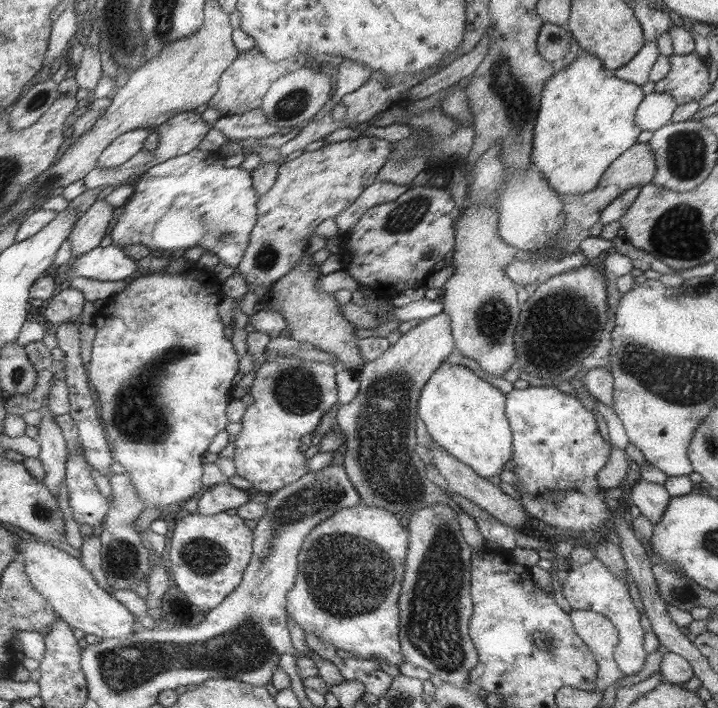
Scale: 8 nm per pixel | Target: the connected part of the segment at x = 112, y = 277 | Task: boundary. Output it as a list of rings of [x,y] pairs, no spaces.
[[[114,244],[100,246],[70,260],[68,274],[73,277],[114,282],[124,280],[138,270],[136,260]]]

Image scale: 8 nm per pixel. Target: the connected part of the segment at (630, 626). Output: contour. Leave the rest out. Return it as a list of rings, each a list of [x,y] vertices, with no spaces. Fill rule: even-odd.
[[[595,558],[580,568],[568,570],[562,576],[562,594],[573,610],[594,611],[606,617],[616,627],[619,643],[613,657],[619,669],[626,676],[630,676],[638,674],[644,668],[646,650],[644,650],[644,630],[640,628],[640,614],[634,608],[628,588],[624,588],[622,581],[624,580],[616,580],[616,575],[608,569],[605,563]]]

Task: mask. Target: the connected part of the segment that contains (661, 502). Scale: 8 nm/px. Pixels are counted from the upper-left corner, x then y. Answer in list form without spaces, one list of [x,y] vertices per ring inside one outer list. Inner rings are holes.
[[[640,478],[630,492],[630,500],[640,509],[642,516],[656,526],[664,516],[671,497],[664,485],[652,484]]]

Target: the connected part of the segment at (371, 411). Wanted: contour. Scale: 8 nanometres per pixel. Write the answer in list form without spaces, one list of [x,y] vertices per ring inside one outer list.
[[[442,312],[421,321],[393,340],[383,356],[362,365],[358,394],[336,414],[346,444],[345,471],[366,507],[382,508],[395,516],[434,505],[458,509],[448,492],[426,478],[426,466],[416,454],[414,436],[422,389],[455,347],[452,319]]]

